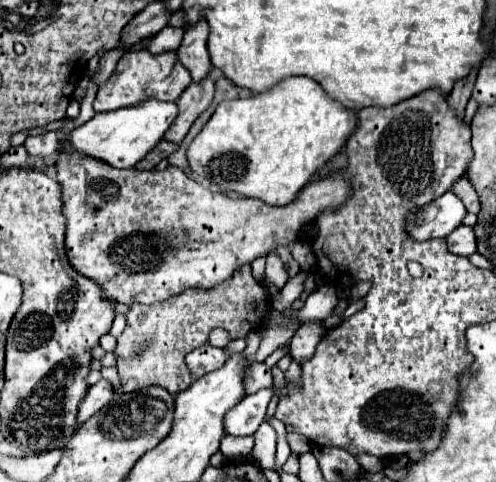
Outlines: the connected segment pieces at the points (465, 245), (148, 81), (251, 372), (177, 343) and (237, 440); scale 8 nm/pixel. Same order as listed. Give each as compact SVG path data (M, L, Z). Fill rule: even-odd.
M460 225L456 231L452 231L448 237L448 249L454 253L454 255L472 255L476 253L476 235L472 231L472 227L468 225Z
M128 49L120 57L112 77L106 81L104 87L98 89L94 109L96 111L112 111L112 109L140 103L150 97L156 97L162 101L178 101L180 93L190 83L192 83L190 71L186 71L186 67L182 67L182 63L178 63L176 51L164 51L164 53L154 55L148 49Z
M250 363L250 369L246 371L246 393L256 393L258 389L272 387L272 373L270 367L264 363Z
M244 265L234 273L234 277L214 289L186 289L174 299L158 301L152 305L132 303L130 311L126 313L128 325L118 337L114 351L118 357L116 369L122 379L122 391L132 393L150 385L160 385L176 395L192 383L190 371L184 363L186 353L208 343L212 329L222 327L234 339L246 337L248 331L262 325L268 311L270 301L266 301L266 295L262 301L262 287L254 281L250 265Z
M225 435L220 442L220 451L226 459L248 457L254 447L254 436L234 437Z

